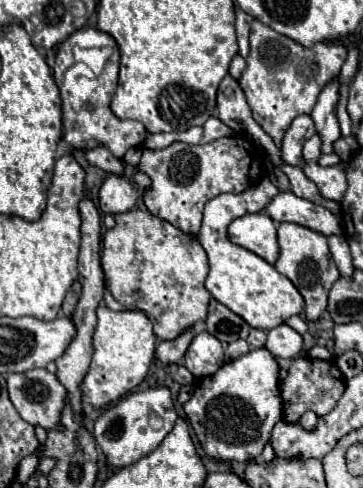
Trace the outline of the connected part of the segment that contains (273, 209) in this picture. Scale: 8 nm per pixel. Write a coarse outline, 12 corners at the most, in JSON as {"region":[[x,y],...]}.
{"region":[[278,193],[266,207],[276,223],[298,223],[326,237],[344,223],[330,209]]}

